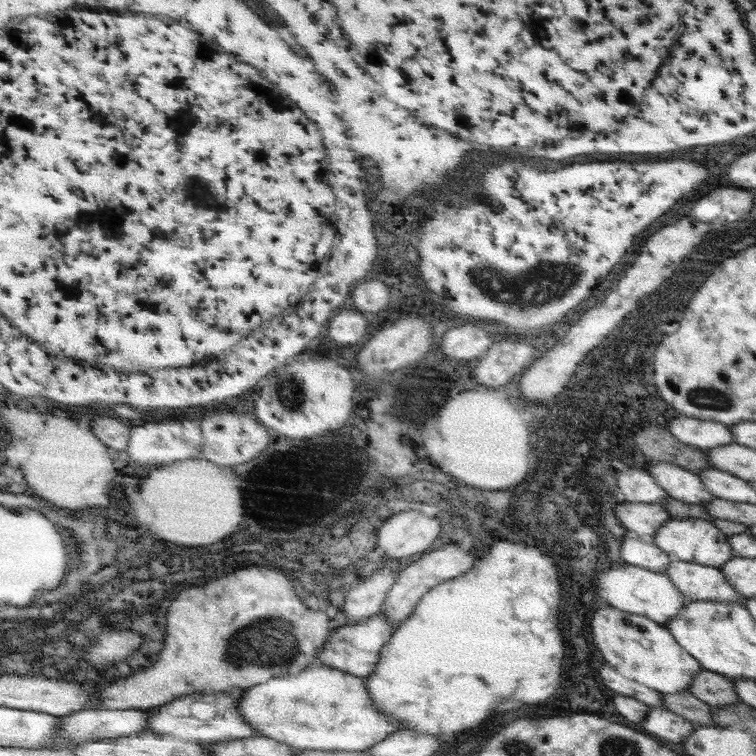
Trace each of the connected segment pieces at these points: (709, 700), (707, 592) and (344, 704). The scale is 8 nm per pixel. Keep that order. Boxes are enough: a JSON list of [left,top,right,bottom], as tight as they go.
[[687,668,739,710],[665,558,737,602],[237,664,397,752]]

